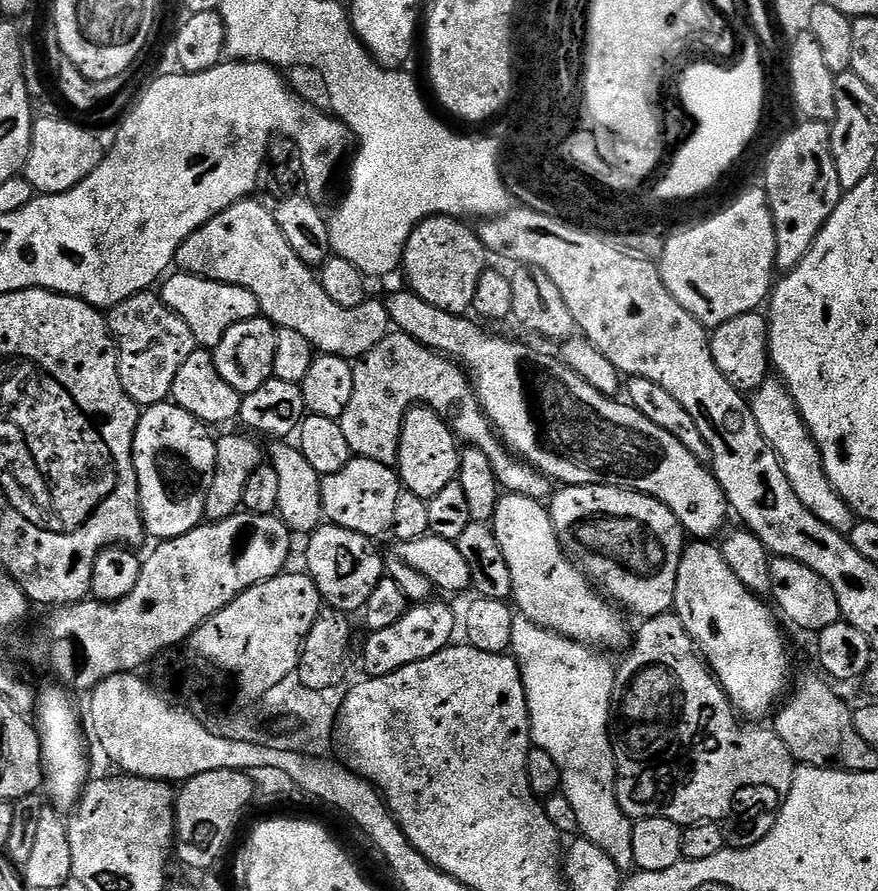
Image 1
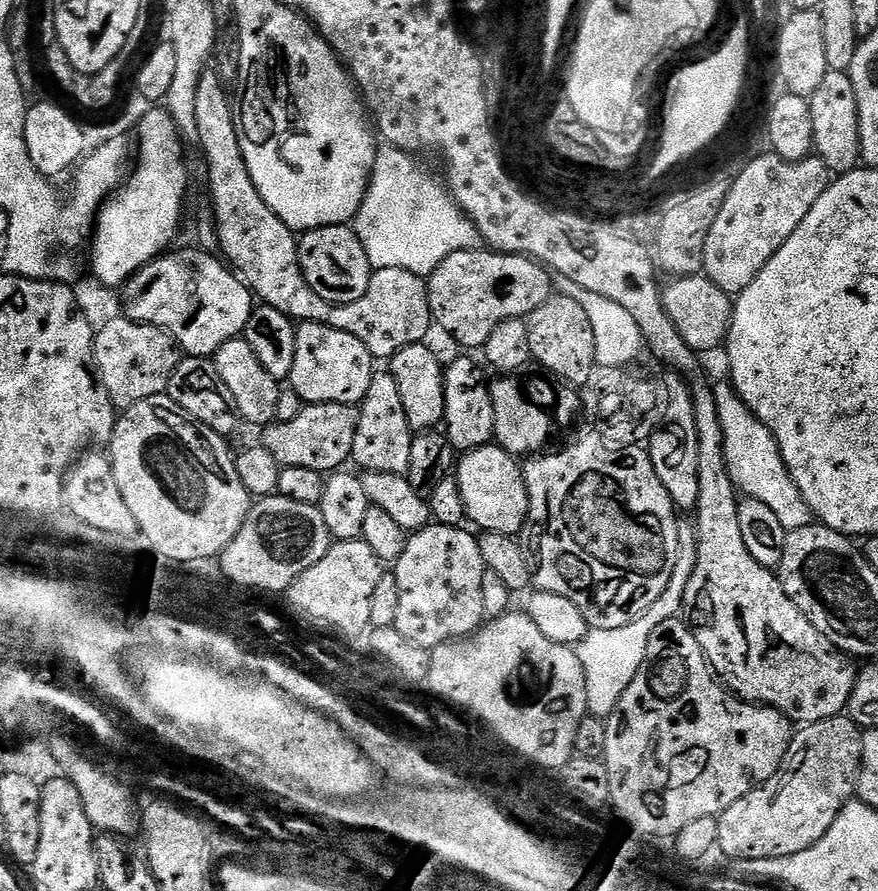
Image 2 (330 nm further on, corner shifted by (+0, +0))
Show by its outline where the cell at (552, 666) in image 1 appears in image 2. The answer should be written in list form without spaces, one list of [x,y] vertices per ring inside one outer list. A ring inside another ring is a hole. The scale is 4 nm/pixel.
[[[677,523],[678,532],[678,550],[674,558],[674,570],[670,574],[670,582],[666,590],[658,597],[658,602],[650,606],[634,622],[626,626],[618,626],[618,630],[606,630],[597,632],[589,630],[583,640],[575,645],[574,651],[576,657],[580,659],[580,665],[584,668],[584,677],[586,678],[586,690],[588,691],[588,703],[593,709],[600,708],[605,704],[605,709],[612,709],[622,698],[626,686],[634,682],[634,674],[642,666],[646,658],[646,642],[650,642],[650,634],[662,622],[675,620],[681,615],[684,606],[684,595],[686,586],[690,582],[690,574],[694,574],[696,565],[696,529],[691,523]]]

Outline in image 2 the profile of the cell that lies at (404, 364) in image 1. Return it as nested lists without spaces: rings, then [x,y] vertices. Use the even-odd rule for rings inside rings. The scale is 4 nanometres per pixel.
[[[373,371],[370,390],[366,390],[366,398],[358,405],[351,463],[356,463],[357,469],[366,472],[405,475],[410,466],[410,442],[413,435],[412,427],[406,422],[406,410],[402,410],[398,382],[392,377],[391,371]]]

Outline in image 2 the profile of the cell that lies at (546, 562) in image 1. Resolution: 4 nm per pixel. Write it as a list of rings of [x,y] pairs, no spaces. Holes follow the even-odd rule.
[[[495,442],[484,444],[459,457],[454,479],[460,488],[467,519],[473,520],[477,529],[507,536],[523,533],[524,520],[528,517],[528,488],[524,485],[524,470],[517,457]]]

